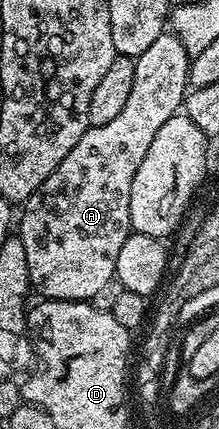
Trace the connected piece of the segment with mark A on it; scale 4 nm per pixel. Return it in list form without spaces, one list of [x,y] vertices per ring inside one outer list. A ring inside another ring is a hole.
[[[166,30],[154,38],[153,44],[135,57],[135,62],[134,86],[123,110],[111,122],[106,122],[106,126],[89,126],[82,138],[78,138],[78,146],[74,146],[74,150],[70,150],[70,154],[58,162],[50,178],[38,186],[29,200],[23,201],[24,213],[18,216],[18,239],[22,246],[26,246],[28,283],[35,291],[37,288],[41,292],[41,297],[92,302],[108,283],[113,283],[118,250],[122,250],[122,242],[126,242],[126,238],[133,233],[130,222],[130,182],[134,182],[134,174],[138,174],[138,166],[142,166],[142,158],[146,158],[146,150],[150,150],[154,134],[162,130],[162,122],[181,111],[184,97],[190,91],[190,57],[172,30]]]

